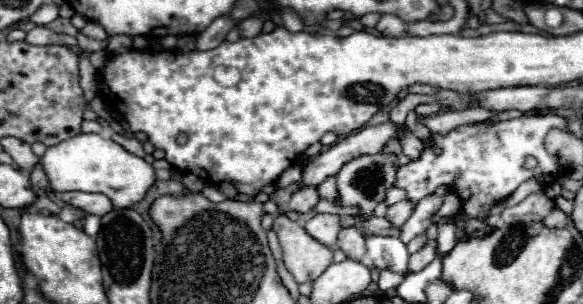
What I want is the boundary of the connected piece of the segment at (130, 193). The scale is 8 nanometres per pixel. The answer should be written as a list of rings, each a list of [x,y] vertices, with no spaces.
[[[78,134],[62,144],[50,146],[40,158],[52,192],[98,192],[110,198],[114,208],[130,208],[138,204],[156,182],[154,168],[118,142],[100,134]]]

